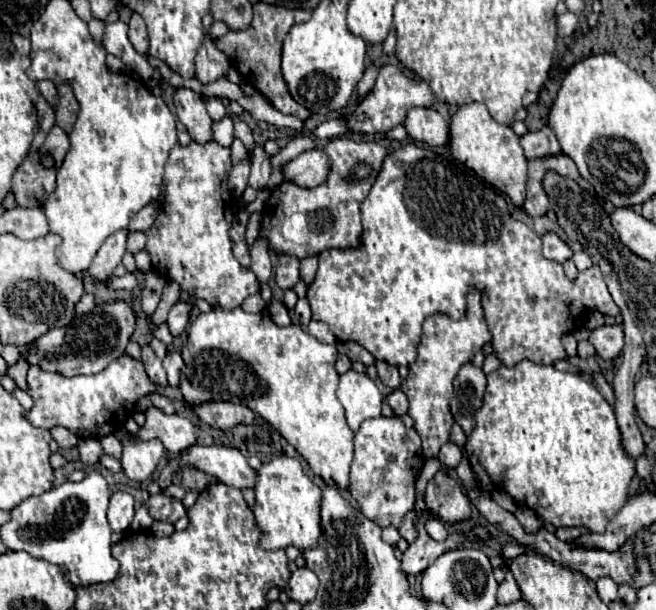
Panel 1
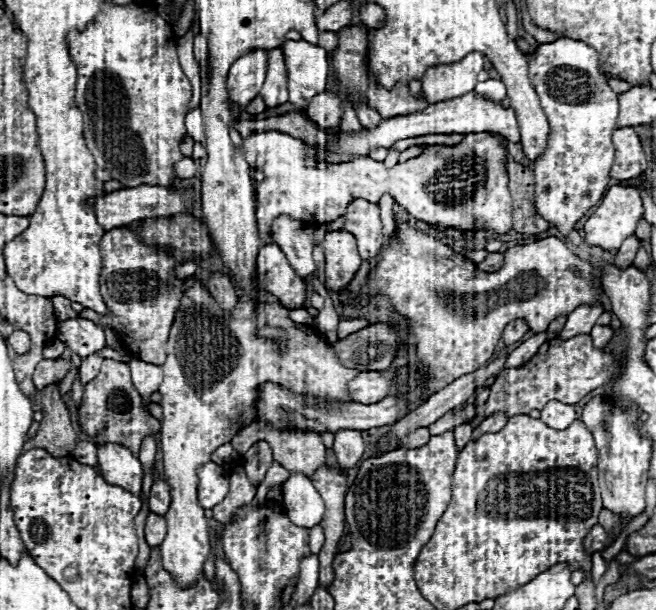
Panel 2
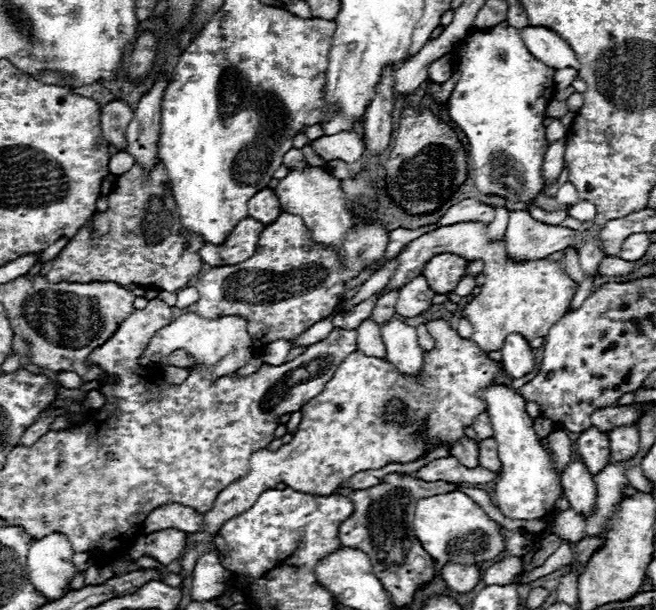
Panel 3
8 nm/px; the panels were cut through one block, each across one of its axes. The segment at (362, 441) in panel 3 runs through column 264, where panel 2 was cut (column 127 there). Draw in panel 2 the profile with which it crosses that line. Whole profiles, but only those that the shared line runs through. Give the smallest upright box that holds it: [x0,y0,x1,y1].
[98,442,142,494]

